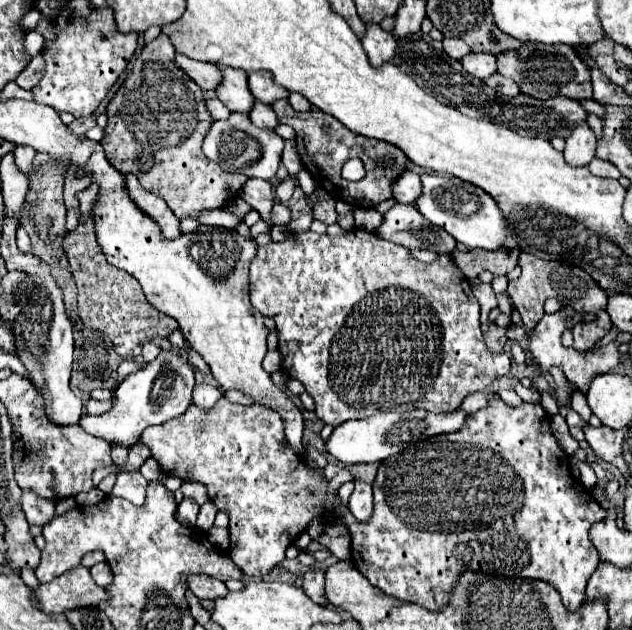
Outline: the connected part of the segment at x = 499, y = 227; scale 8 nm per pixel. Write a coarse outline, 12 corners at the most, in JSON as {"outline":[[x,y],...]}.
{"outline":[[421,175],[419,213],[469,249],[499,249],[507,221],[483,189]]}

